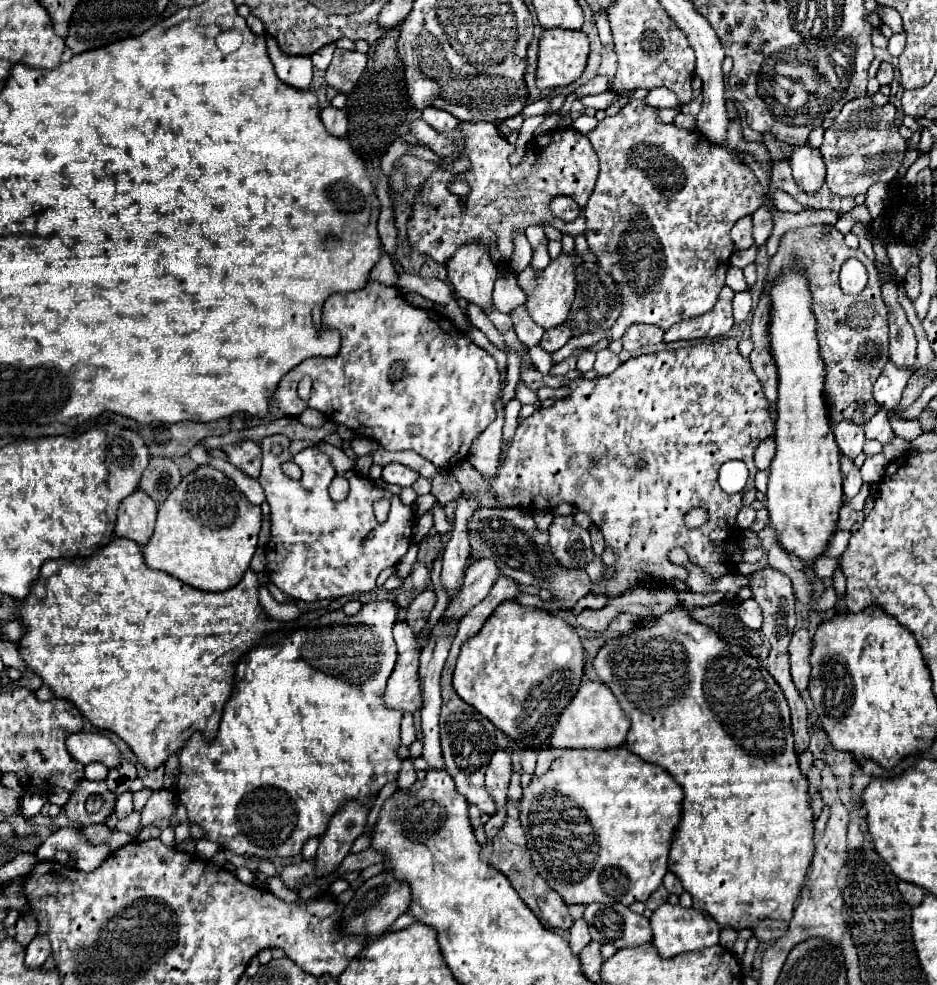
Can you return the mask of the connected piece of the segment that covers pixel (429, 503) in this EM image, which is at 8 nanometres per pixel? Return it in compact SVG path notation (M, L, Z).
M424 494L424 496L418 496L418 498L414 500L412 510L414 510L416 514L424 514L424 512L428 512L434 504L438 504L438 500L436 500L432 494Z

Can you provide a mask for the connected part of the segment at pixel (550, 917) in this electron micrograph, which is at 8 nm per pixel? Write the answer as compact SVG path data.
M554 890L548 892L546 896L538 898L538 908L540 908L544 920L550 926L564 928L564 930L568 930L572 926L572 918L568 914L568 908L566 908L566 904L562 902L562 898Z

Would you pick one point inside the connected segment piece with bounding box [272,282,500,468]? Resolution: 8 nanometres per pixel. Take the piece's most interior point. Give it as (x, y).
(410, 380)

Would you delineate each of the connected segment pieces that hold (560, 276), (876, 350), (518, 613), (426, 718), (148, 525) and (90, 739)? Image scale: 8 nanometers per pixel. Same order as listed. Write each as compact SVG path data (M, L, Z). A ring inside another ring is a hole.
M562 252L562 256L558 260L552 260L542 272L534 272L532 264L528 264L524 268L524 272L520 272L518 278L518 286L524 290L526 294L526 308L530 318L538 324L538 326L558 326L566 320L570 304L574 300L574 290L576 290L576 280L574 280L574 266L580 264L580 260L572 254L566 256Z
M810 226L786 232L776 256L770 262L768 278L774 278L776 270L786 266L792 256L798 256L802 260L810 276L814 316L818 320L818 344L826 364L826 404L832 410L830 420L832 424L836 424L848 418L862 426L876 412L872 384L888 362L888 312L882 300L880 270L866 258L860 248L850 250L836 226ZM850 256L858 258L868 270L868 284L858 296L844 294L838 284L840 266Z
M506 602L484 622L484 628L464 642L454 668L454 690L482 716L486 716L498 730L510 740L524 742L526 748L544 748L548 730L556 724L556 716L570 702L584 676L582 642L576 628L564 622L564 618L550 614L548 610L522 606L520 602Z
M434 626L434 630L430 632L430 640L428 644L422 648L420 652L420 688L422 688L422 708L420 708L420 716L422 716L422 744L424 744L424 752L422 758L428 762L430 768L444 768L444 758L442 758L442 750L440 750L440 734L438 734L438 716L440 716L440 706L442 706L442 698L440 698L440 674L452 644L456 630L442 630L440 626Z
M138 488L120 502L114 534L130 538L136 544L144 546L154 532L154 522L156 522L156 502L144 490Z
M72 732L68 734L66 748L70 756L82 764L90 762L102 762L108 768L116 766L120 762L120 752L112 744L110 738L98 734L98 732Z

